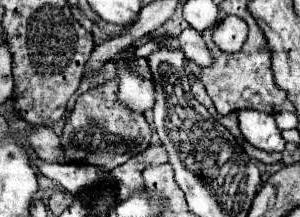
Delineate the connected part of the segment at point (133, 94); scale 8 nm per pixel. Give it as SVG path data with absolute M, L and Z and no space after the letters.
M145 58L117 60L119 76L119 100L135 112L151 112L155 104L153 78Z

